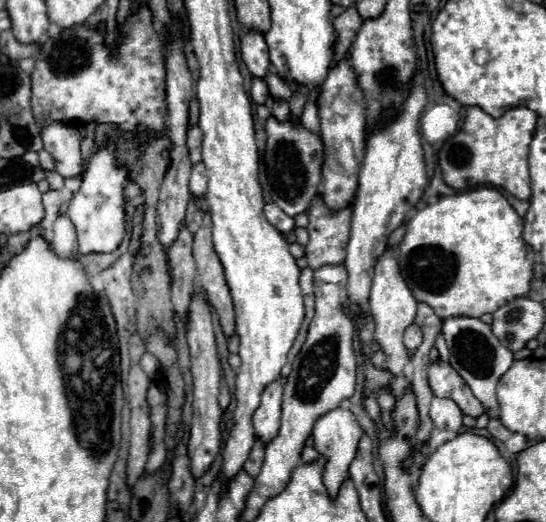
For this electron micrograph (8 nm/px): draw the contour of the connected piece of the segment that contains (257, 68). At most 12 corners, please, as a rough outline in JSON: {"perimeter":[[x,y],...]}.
{"perimeter":[[263,34],[241,38],[241,58],[253,78],[269,72]]}

